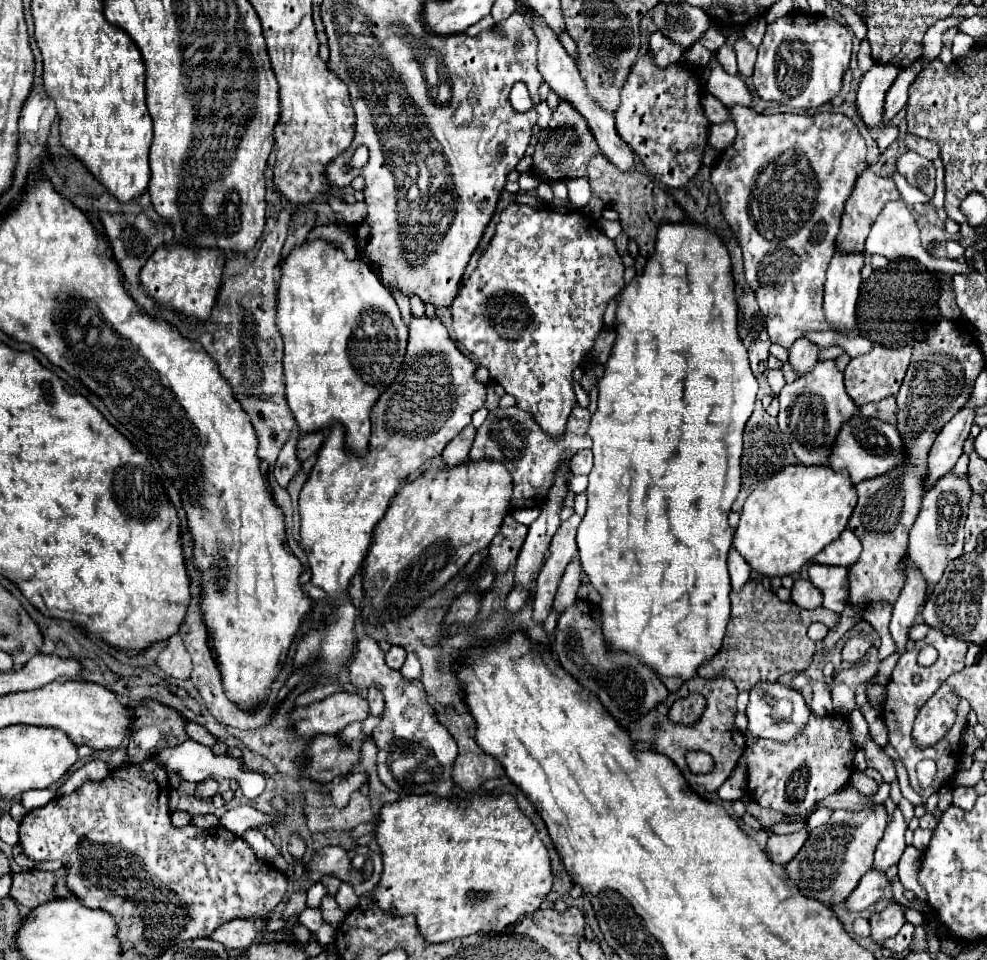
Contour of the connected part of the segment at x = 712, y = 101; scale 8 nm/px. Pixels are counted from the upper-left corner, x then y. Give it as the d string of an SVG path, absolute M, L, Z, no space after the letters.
M703 94L703 108L707 118L711 120L711 124L725 124L725 122L733 122L729 110L711 94Z

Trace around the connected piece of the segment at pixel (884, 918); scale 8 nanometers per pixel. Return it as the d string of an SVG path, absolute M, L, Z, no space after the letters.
M889 906L883 912L873 914L869 918L869 924L871 924L871 938L873 938L873 942L875 944L883 944L885 940L893 938L901 930L901 926L905 924L903 908Z

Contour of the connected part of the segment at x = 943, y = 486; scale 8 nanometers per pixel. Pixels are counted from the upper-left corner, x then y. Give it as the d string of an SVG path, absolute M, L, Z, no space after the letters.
M953 472L943 476L925 496L919 516L909 532L909 562L921 572L927 586L935 586L947 564L963 554L963 522L967 516L967 498L971 498L971 486L965 478L957 478Z

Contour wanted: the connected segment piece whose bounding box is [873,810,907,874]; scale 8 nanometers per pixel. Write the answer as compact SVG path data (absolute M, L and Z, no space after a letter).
M895 810L893 814L893 822L887 824L887 830L885 830L885 836L881 838L881 842L877 844L877 850L875 850L875 860L873 860L873 868L881 874L885 874L891 866L895 866L905 850L905 830L907 830L907 824L903 820L903 814L901 810Z

